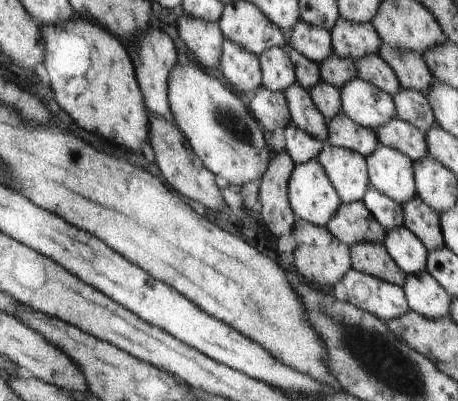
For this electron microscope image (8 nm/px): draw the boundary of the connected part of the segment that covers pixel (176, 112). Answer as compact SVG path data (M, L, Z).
M188 61L187 64L178 62L174 64L168 76L168 99L176 126L190 142L201 162L215 176L225 178L226 184L239 184L241 186L261 178L274 152L263 137L264 131L261 124L245 107L243 101L233 93L233 90L229 90L215 75L211 76L197 62Z

